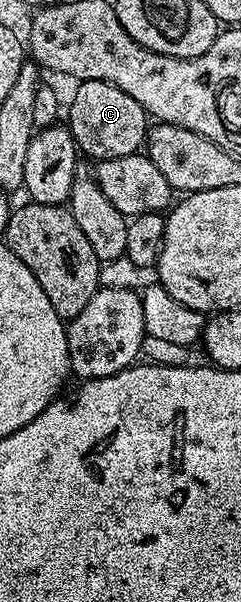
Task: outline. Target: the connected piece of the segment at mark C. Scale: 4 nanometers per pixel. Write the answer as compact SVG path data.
M83 80L76 93L76 98L68 108L70 120L68 127L78 145L79 153L95 156L95 161L120 158L132 155L146 143L148 135L148 117L146 111L131 98L124 94L116 85L99 80Z

